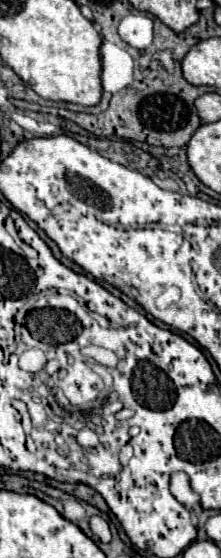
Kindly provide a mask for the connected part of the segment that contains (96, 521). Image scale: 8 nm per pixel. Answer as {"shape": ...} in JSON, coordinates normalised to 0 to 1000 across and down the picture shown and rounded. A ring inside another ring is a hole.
{"shape":[[[425,925],[416,932],[407,932],[407,946],[416,946],[416,953],[425,957],[443,957],[443,964],[462,968],[462,971],[498,971],[498,946],[489,946],[489,935],[471,932],[471,928],[452,928],[452,925]]]}

